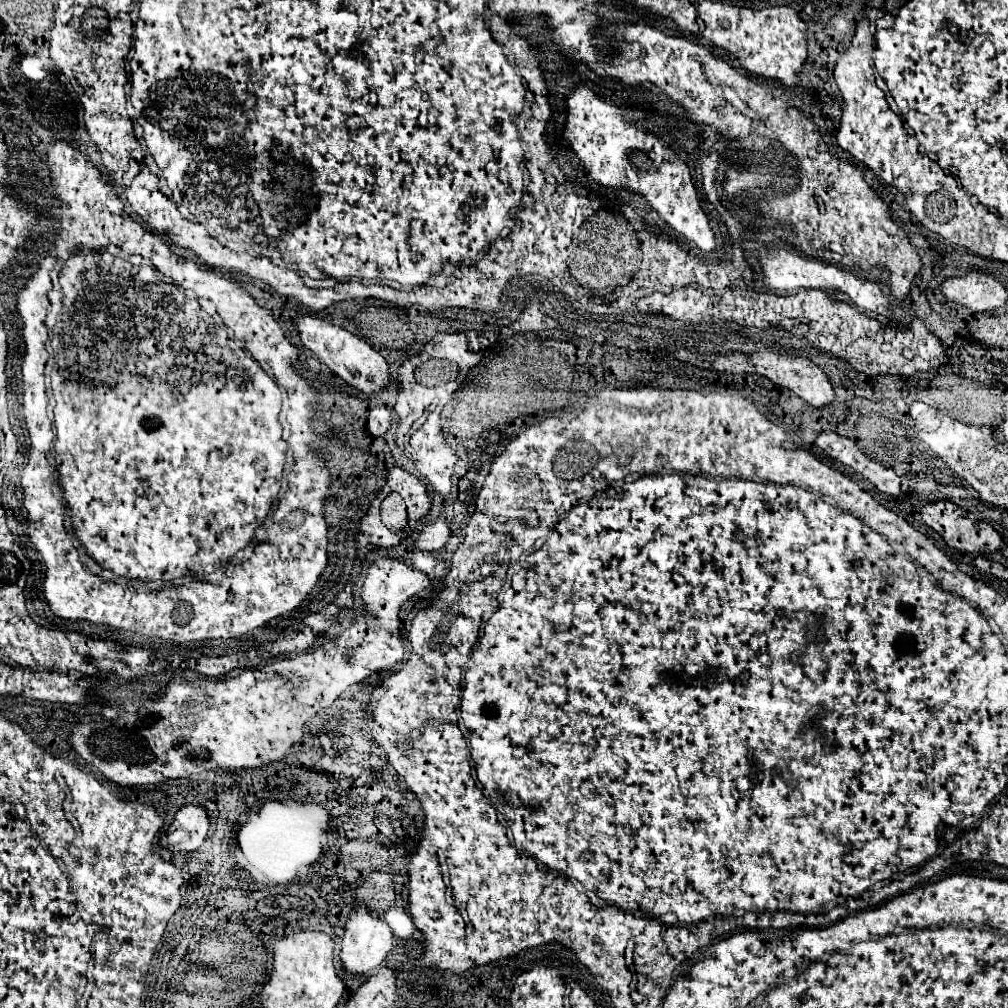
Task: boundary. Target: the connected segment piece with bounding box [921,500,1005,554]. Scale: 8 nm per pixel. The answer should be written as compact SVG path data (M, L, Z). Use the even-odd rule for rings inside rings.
M949 500L927 504L921 512L923 522L937 530L943 540L963 552L997 552L1005 548L1003 538L993 526L983 520L975 520L971 512L959 508Z

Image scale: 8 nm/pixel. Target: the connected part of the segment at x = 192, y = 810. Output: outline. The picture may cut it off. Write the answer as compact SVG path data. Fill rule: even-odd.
M185 804L173 824L161 834L161 846L169 852L191 852L197 850L209 832L209 814L201 804Z

